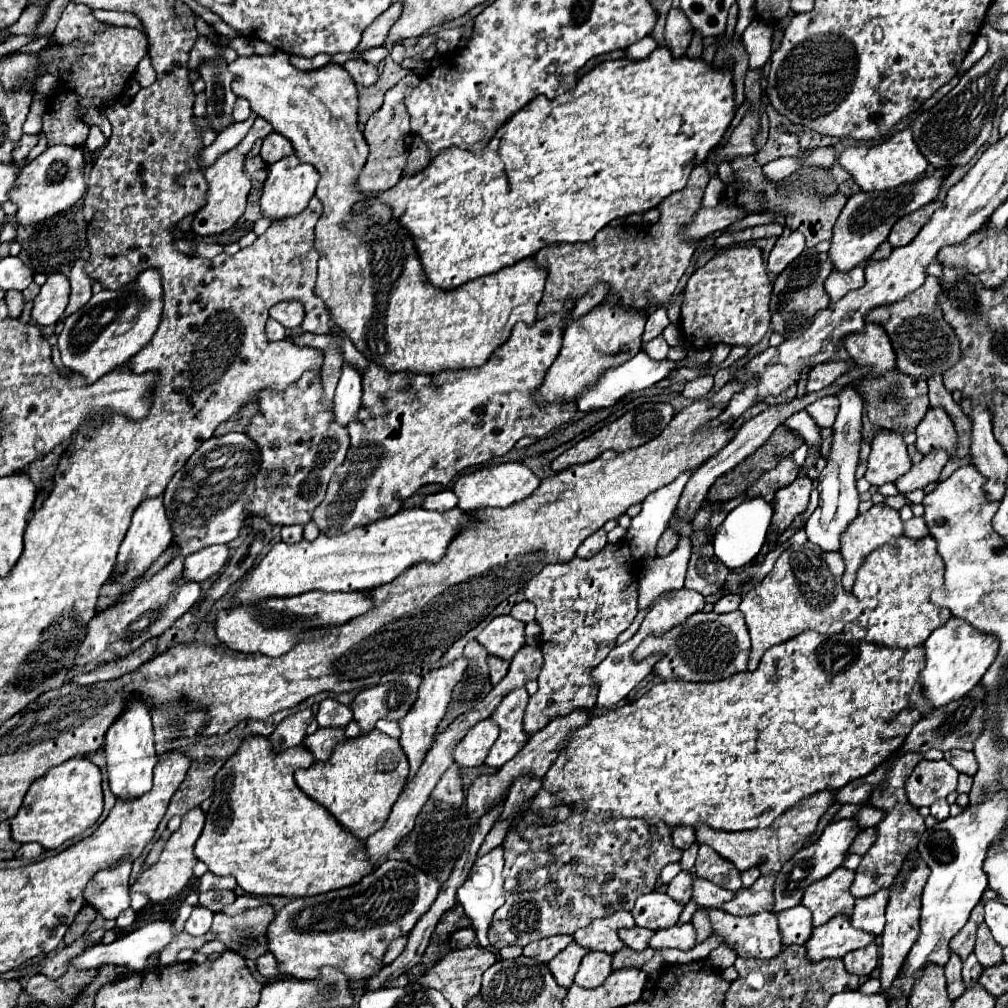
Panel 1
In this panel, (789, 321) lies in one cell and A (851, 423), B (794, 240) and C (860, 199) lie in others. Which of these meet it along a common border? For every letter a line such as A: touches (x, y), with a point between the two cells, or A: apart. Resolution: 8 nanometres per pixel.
A: apart
B: touches (792, 261)
C: touches (829, 262)

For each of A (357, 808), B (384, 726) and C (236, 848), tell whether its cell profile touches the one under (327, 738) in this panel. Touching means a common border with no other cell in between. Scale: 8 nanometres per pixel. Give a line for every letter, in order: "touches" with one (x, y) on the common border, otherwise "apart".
A: touches (332, 752)
B: apart
C: touches (310, 751)

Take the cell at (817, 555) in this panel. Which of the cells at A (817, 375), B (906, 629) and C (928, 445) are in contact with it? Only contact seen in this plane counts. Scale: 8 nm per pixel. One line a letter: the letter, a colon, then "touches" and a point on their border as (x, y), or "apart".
A: apart
B: touches (854, 596)
C: apart

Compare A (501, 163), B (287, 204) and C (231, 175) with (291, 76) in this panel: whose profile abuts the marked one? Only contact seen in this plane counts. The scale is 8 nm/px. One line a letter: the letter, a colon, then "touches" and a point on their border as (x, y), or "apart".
A: touches (419, 260)
B: touches (313, 167)
C: touches (267, 121)

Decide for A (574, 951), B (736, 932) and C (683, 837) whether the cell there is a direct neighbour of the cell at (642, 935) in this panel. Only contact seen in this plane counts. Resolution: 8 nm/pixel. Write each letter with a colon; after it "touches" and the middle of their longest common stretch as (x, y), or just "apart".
A: apart
B: apart
C: apart

